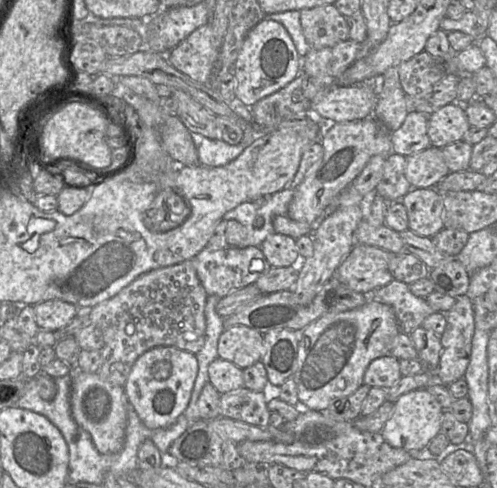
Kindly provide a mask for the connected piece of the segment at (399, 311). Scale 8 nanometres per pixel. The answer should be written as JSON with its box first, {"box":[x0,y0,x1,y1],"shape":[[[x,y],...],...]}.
{"box":[369,279,435,334],"shape":[[[394,279],[386,286],[372,291],[369,298],[390,306],[400,331],[405,334],[411,334],[426,317],[435,312],[424,298],[410,291],[409,284]]]}

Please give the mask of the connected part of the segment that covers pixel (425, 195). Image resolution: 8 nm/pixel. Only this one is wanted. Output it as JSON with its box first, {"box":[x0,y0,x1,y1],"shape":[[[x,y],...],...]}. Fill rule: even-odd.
{"box":[401,188,444,238],"shape":[[[412,188],[401,199],[408,215],[408,229],[432,238],[444,228],[443,203],[436,188]]]}

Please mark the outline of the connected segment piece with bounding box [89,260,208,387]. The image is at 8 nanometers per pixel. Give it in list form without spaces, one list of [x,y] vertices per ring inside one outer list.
[[[192,260],[151,270],[112,298],[89,309],[89,319],[103,334],[104,346],[100,351],[101,365],[97,374],[113,385],[124,387],[131,368],[144,352],[158,346],[174,346],[181,350],[198,353],[205,344],[206,318],[205,306],[208,295],[201,285]]]

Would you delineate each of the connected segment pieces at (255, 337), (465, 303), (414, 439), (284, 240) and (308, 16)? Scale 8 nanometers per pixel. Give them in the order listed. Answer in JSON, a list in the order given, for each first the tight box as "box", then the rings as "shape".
[{"box":[218,325,264,369],"shape":[[[235,325],[224,330],[218,340],[218,357],[241,369],[261,361],[264,353],[263,334],[245,325]]]},{"box":[436,294,475,386],"shape":[[[467,294],[456,298],[446,318],[447,325],[440,336],[442,352],[436,374],[441,385],[449,386],[464,376],[470,362],[475,320],[473,305]]]},{"box":[381,388,443,453],"shape":[[[426,388],[409,391],[394,402],[392,415],[385,423],[381,434],[392,447],[410,453],[426,453],[430,441],[441,431],[443,412],[441,404]]]},{"box":[260,233,300,267],"shape":[[[274,233],[268,236],[260,249],[272,267],[296,266],[300,262],[296,239],[287,235]]]},{"box":[300,4,349,50],"shape":[[[334,4],[300,10],[304,37],[314,50],[329,48],[349,39],[349,27]]]}]

